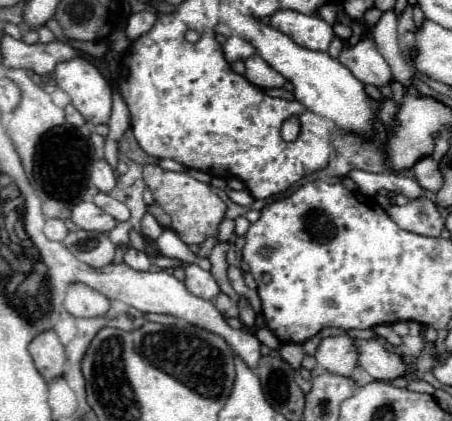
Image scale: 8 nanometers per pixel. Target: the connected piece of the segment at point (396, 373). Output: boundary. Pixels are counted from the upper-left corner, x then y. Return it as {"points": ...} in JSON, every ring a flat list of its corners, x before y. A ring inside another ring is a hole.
{"points":[[354,339,358,365,364,367,374,379,396,379,406,373,406,363,400,355,386,351,376,339]]}

